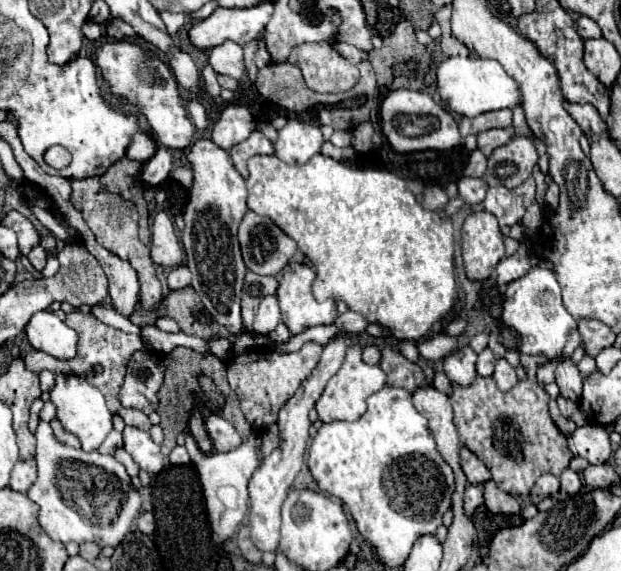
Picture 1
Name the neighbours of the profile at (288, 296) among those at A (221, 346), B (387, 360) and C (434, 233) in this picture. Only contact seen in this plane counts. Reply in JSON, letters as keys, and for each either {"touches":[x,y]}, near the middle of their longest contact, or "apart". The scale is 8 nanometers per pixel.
{"A":"apart","B":"apart","C":{"touches":[313,281]}}

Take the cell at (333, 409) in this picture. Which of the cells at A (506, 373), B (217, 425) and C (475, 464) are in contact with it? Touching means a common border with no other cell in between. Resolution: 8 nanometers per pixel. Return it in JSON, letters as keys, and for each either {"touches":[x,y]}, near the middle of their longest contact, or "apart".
{"A":"apart","B":"apart","C":"apart"}

